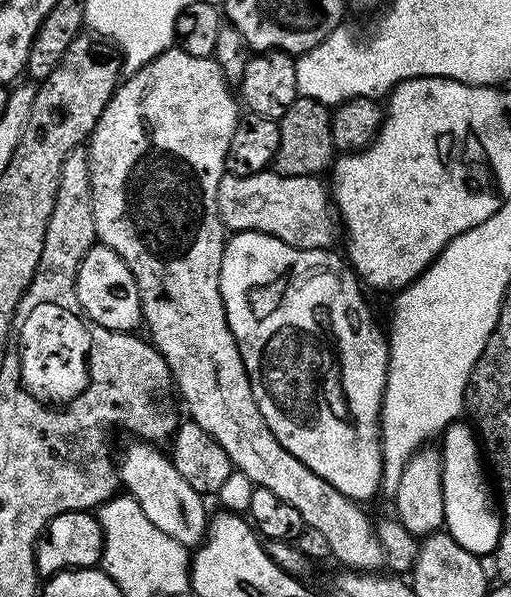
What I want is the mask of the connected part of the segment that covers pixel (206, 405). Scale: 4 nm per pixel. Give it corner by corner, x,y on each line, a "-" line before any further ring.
177,45
169,47
167,51
160,53
152,61
148,61
139,71
133,72
128,78
130,79
126,80
125,78
115,89
114,96
108,101
104,113
100,113
100,121
96,121
94,132
88,140
90,192
92,193
92,213
96,221
97,242
103,247
112,249
122,258
124,265
128,265
128,269
136,281
136,289
140,297
142,323
150,330
149,342
153,343
157,351
164,357
170,370
173,386
176,391
182,394
182,399
186,402
186,411
190,414
187,416
193,423
200,425
200,429
204,429
204,433
216,437
220,449
224,449
224,453
228,453
231,463
254,482
255,488
270,489
276,497
282,498
288,505
299,510
305,526
320,529
320,533
324,533
324,538
328,541
331,556
335,560
338,558
343,563
341,565
343,568
367,573
377,572
385,564
386,557
382,551
381,543
377,539
375,524
358,508
361,506
355,500
340,493
340,489
328,485
328,481
324,481
324,477
312,473
312,469
308,469
308,465
304,465
296,457
292,457
292,453
288,453
288,449
284,449
284,445
280,445
280,441
276,441
272,429
268,429
268,421
264,421
264,413
260,413
260,409
256,405
250,378
244,369
244,361
240,357
240,349
236,345
234,334
226,320
226,310
220,293
220,269
222,268
222,251
226,248
228,235
223,228
222,218
218,212
218,190
223,175
227,174
228,145
232,145
232,133
236,133
236,125
240,118
240,103
235,92
234,95
230,92
233,91
231,84
226,82
220,65
213,57
209,59
192,57
192,53
184,53

